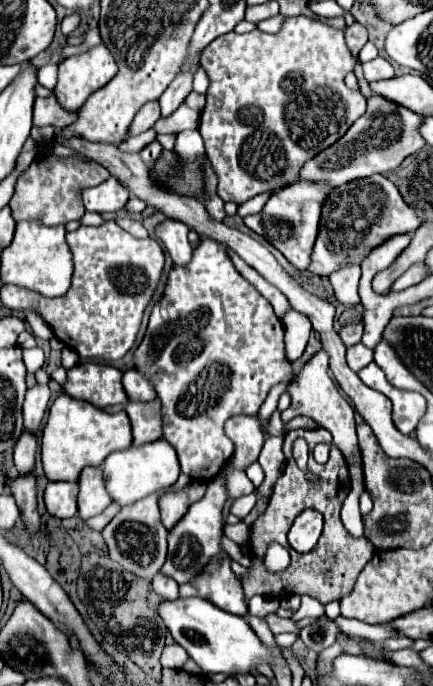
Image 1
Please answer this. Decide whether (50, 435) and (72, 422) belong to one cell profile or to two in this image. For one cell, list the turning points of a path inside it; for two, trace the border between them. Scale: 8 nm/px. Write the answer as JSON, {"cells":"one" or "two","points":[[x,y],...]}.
{"cells":"one","points":[[61,426]]}

